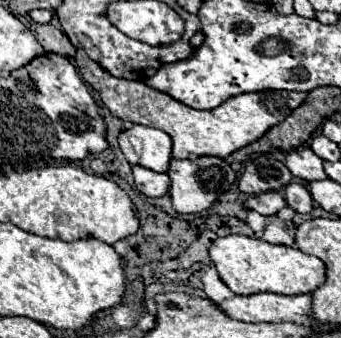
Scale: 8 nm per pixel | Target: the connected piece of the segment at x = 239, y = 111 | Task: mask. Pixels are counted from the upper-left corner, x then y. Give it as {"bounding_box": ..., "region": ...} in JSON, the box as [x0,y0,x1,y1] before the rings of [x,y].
{"bounding_box":[75,49,307,159],"region":[[[81,49],[75,55],[75,65],[79,67],[83,79],[101,95],[101,101],[109,111],[129,123],[139,123],[147,127],[157,127],[173,139],[173,157],[175,159],[195,159],[201,155],[213,155],[225,159],[237,149],[251,145],[255,139],[261,139],[275,123],[281,123],[295,107],[299,107],[307,93],[297,91],[261,91],[261,93],[243,93],[227,99],[211,111],[191,109],[173,97],[147,87],[143,81],[127,81],[111,77],[101,65],[91,61]]]}

